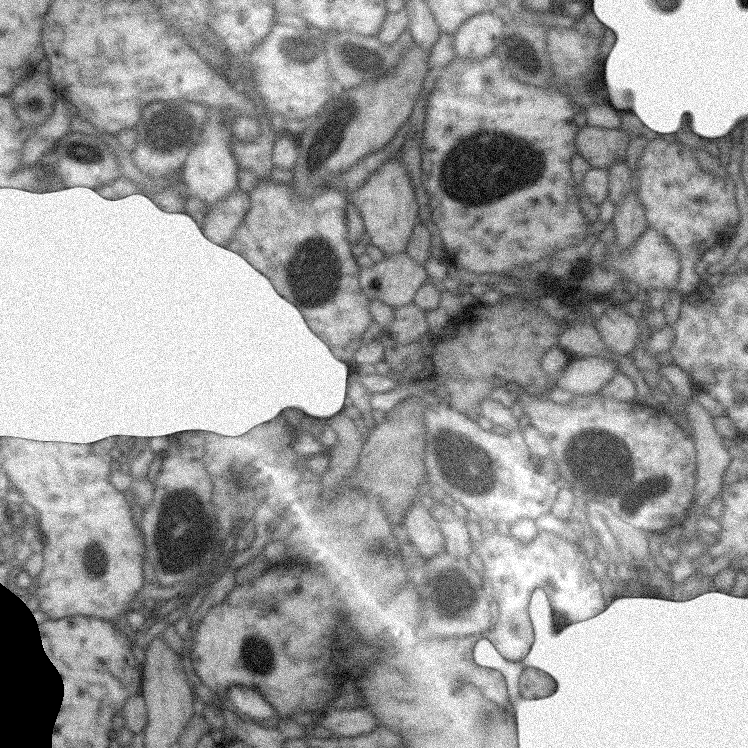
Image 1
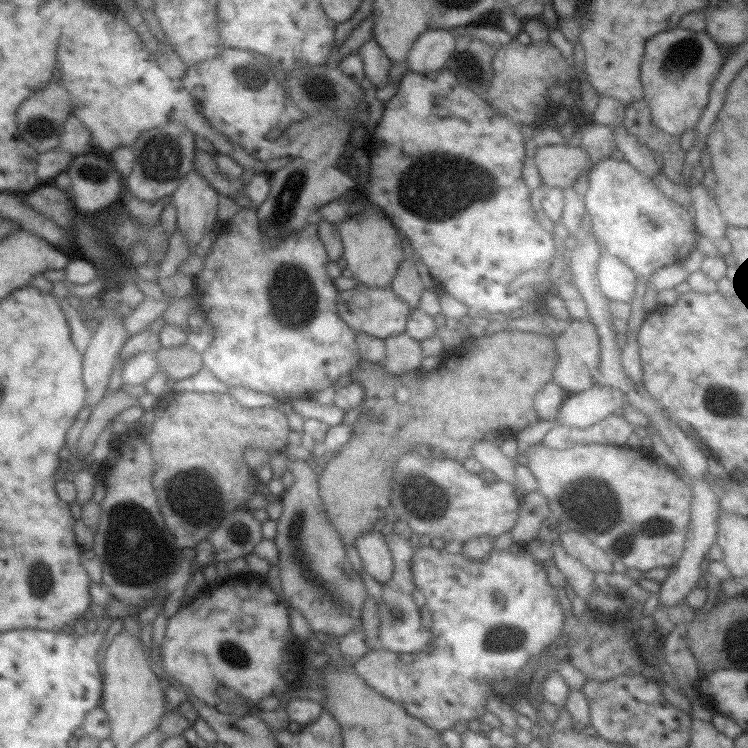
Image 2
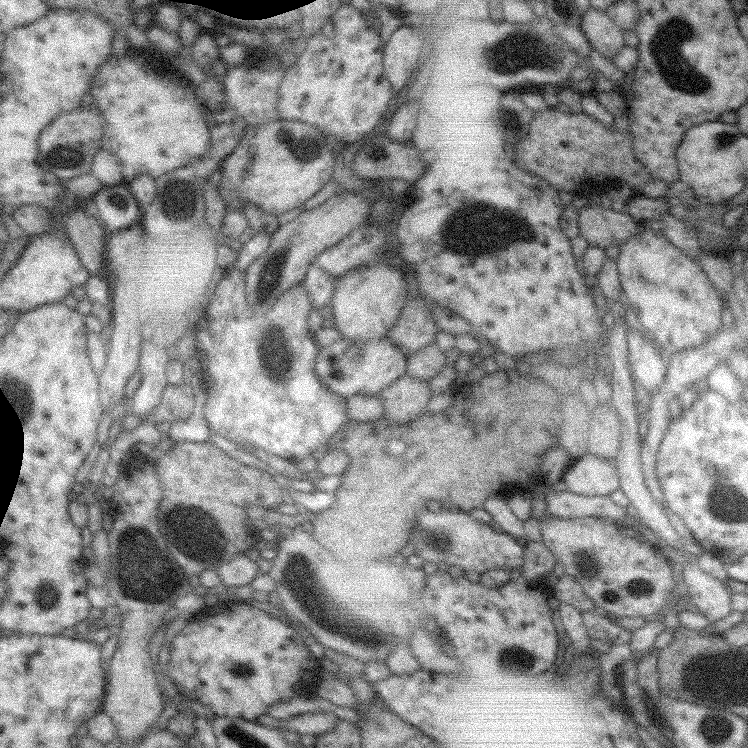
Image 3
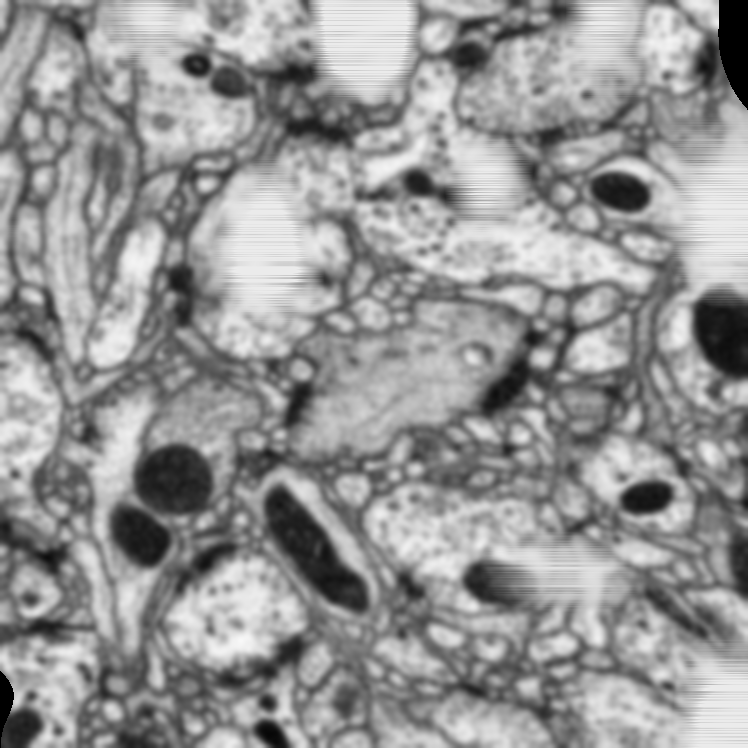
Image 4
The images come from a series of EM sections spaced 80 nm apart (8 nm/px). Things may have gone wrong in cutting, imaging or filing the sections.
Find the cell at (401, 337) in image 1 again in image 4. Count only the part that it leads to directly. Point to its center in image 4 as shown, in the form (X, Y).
(372, 314)

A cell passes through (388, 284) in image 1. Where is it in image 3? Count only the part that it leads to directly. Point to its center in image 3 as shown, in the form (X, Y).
(351, 370)

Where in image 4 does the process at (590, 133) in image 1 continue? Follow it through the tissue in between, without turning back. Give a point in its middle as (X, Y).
(572, 155)

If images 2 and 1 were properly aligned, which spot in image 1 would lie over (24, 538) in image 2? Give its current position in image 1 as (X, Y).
(78, 529)

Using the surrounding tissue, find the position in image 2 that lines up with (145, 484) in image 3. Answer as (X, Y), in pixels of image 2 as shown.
(140, 449)

